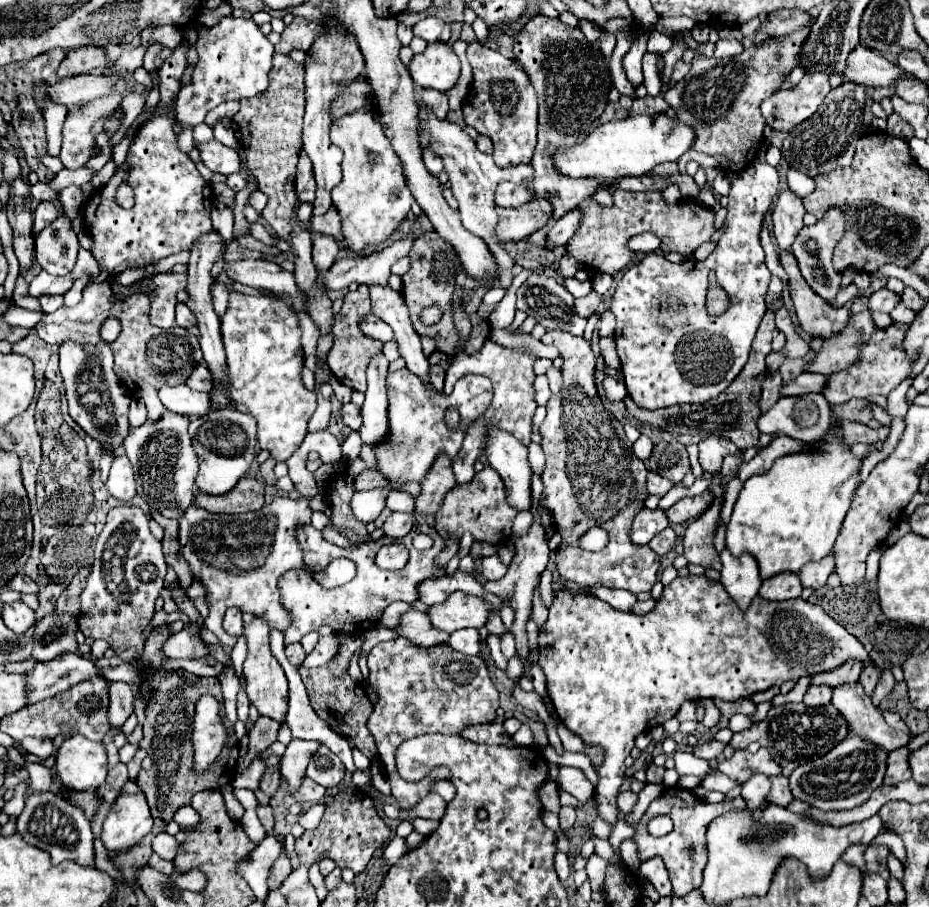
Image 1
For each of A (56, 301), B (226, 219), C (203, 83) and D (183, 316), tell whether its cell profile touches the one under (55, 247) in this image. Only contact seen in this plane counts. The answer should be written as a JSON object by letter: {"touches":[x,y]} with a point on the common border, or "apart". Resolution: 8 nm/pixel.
{"A":"apart","B":"apart","C":"apart","D":"apart"}

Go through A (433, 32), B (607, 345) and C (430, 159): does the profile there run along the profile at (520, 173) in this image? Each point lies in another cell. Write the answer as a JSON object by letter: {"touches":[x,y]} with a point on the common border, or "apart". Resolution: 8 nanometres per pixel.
{"A":"apart","B":"apart","C":{"touches":[435,154]}}

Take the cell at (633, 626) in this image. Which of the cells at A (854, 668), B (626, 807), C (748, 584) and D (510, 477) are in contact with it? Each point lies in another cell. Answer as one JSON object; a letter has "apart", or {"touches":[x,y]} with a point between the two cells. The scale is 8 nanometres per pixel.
{"A":{"touches":[840,666]},"B":{"touches":[617,804]},"C":{"touches":[733,599]},"D":"apart"}

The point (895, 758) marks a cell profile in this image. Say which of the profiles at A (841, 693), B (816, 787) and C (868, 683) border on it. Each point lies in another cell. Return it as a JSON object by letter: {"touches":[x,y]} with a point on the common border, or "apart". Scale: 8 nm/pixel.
{"A":{"touches":[896,748]},"B":{"touches":[885,767]},"C":"apart"}

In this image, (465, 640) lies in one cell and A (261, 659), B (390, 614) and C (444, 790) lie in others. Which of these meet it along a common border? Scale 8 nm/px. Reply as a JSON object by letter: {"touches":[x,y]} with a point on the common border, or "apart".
{"A":"apart","B":"apart","C":"apart"}

